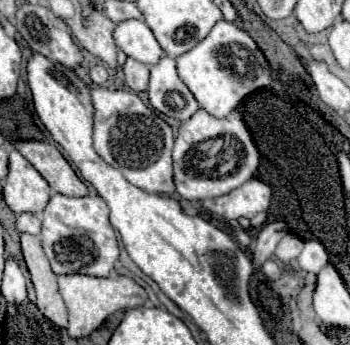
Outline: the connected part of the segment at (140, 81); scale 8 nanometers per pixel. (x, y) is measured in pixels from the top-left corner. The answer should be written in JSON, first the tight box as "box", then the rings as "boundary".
{"box":[123,57,149,91],"boundary":[[[127,57],[125,65],[123,65],[123,73],[125,73],[125,83],[133,89],[133,91],[145,91],[147,83],[149,83],[149,65],[139,63],[131,57]]]}

